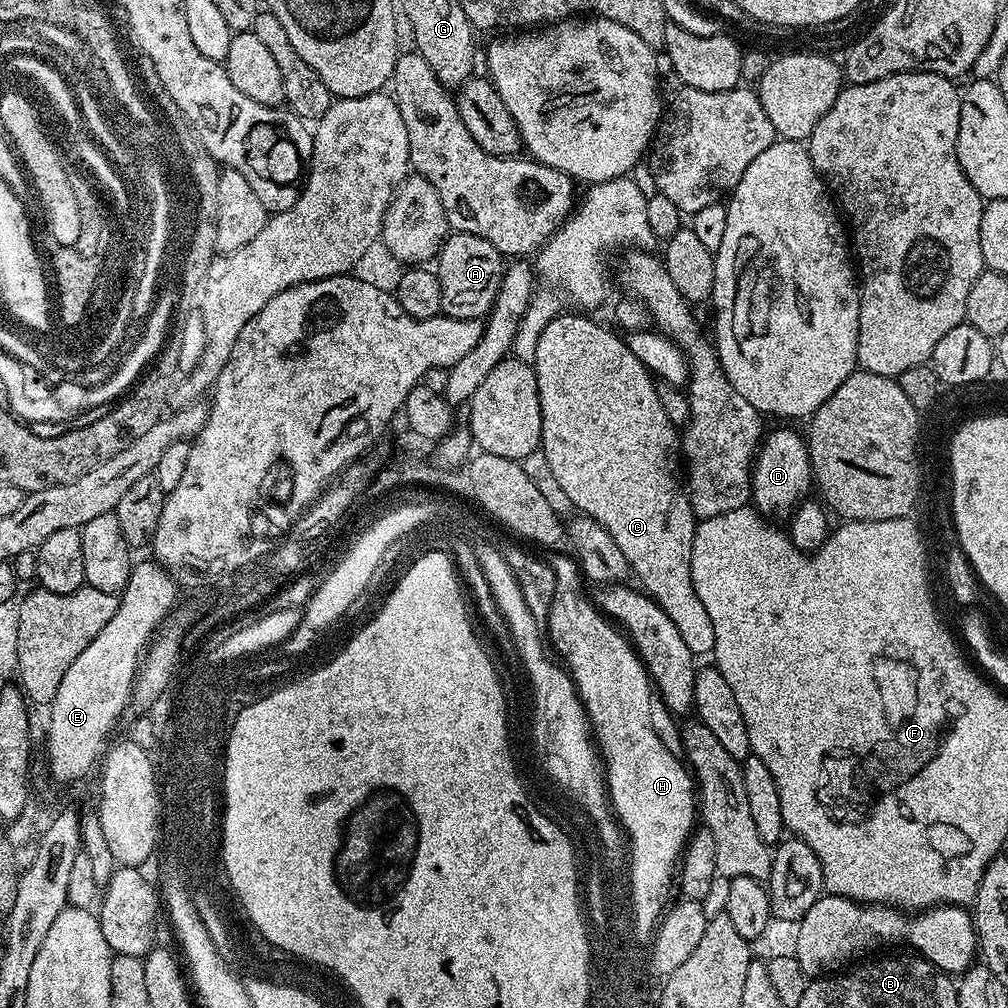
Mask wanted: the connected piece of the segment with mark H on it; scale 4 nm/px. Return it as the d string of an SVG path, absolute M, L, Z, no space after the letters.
M564 556L551 557L550 563L556 585L554 602L550 606L547 639L551 647L553 644L564 655L563 663L575 684L591 735L603 759L606 792L611 807L618 819L626 822L636 836L636 916L640 916L640 936L648 936L648 924L652 924L652 916L657 917L666 912L668 891L671 888L673 891L678 861L697 823L698 792L694 787L693 774L686 767L685 761L670 754L670 750L662 746L662 738L654 734L654 726L650 723L650 698L654 694L654 685L640 663L635 648L609 623L599 607L594 606L590 596L584 593L586 581L579 563L575 559L567 560Z

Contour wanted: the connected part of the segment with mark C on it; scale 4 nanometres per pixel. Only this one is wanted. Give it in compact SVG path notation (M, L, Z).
M561 314L555 316L552 321L546 326L546 330L542 330L542 335L538 337L538 346L534 350L535 370L536 370L536 389L538 390L538 402L540 403L540 409L542 410L542 434L540 435L540 448L542 453L544 452L544 460L548 463L548 472L552 475L552 480L554 483L560 487L560 492L573 504L577 509L577 513L583 514L590 517L594 522L598 522L598 526L602 526L606 530L606 534L610 534L610 538L614 538L614 543L618 545L618 550L622 550L622 554L626 554L626 562L630 569L631 575L633 577L637 576L640 581L638 581L639 587L643 589L647 595L651 596L655 600L656 605L662 610L666 610L666 618L670 618L670 622L674 622L674 626L678 629L678 635L686 641L686 647L691 650L693 657L701 658L700 656L708 656L714 650L714 625L710 623L710 614L706 614L706 606L702 606L702 602L698 602L698 594L694 590L694 582L692 581L692 571L690 570L690 554L692 553L692 547L694 546L694 534L696 533L696 525L698 523L696 515L692 512L692 503L688 500L688 494L685 485L682 483L682 436L678 431L678 428L672 424L669 418L666 418L666 413L662 410L662 405L658 400L658 390L656 389L657 381L654 376L649 372L648 368L642 364L631 353L628 349L627 343L623 339L616 337L614 333L608 328L603 328L600 324L595 324L591 320L591 315L580 314L584 316L567 316L567 314Z

